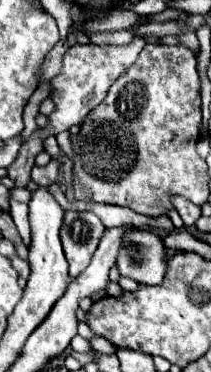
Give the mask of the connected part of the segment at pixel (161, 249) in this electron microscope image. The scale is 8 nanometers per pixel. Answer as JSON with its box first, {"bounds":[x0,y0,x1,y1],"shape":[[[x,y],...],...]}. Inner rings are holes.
{"bounds":[116,229,166,285],"shape":[[[128,229],[124,237],[134,237],[136,251],[120,247],[116,267],[122,277],[130,277],[144,285],[160,285],[166,275],[166,247],[162,237],[144,229]]]}

